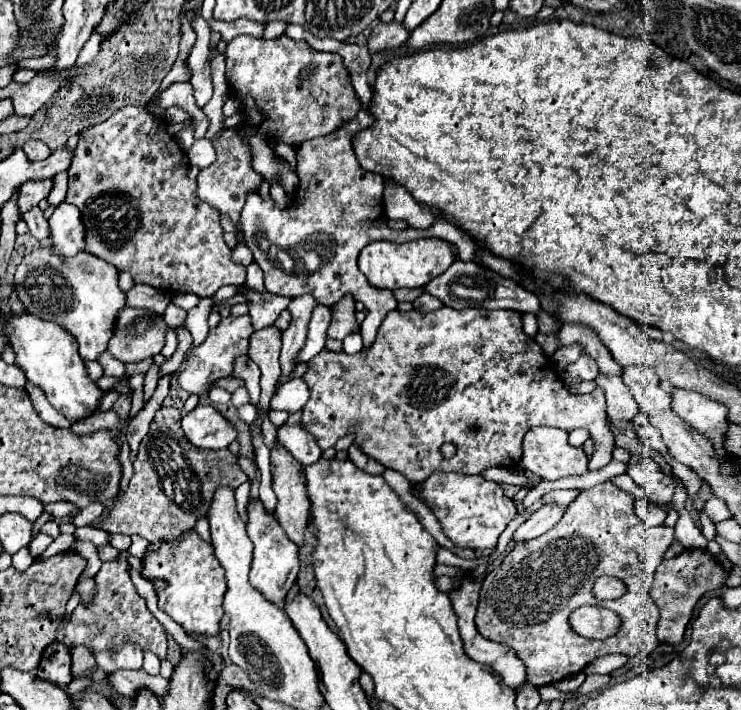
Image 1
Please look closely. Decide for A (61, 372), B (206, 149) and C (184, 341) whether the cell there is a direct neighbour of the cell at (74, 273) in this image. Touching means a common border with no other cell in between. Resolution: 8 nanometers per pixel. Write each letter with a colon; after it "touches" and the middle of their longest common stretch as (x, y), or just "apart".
A: touches (62, 327)
B: apart
C: apart

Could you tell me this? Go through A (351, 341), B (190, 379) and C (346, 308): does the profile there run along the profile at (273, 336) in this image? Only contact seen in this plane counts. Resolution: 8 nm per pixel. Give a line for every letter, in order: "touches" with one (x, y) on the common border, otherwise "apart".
A: apart
B: touches (249, 342)
C: apart

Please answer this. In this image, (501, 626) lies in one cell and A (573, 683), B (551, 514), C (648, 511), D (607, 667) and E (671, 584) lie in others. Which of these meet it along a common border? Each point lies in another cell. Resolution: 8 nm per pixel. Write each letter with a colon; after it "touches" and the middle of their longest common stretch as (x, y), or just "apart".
A: touches (567, 677)
B: touches (545, 531)
C: touches (636, 513)
D: touches (605, 655)
E: touches (658, 619)

